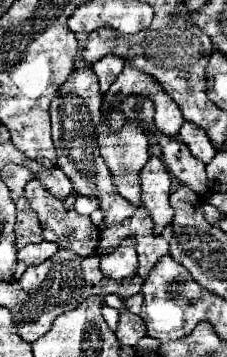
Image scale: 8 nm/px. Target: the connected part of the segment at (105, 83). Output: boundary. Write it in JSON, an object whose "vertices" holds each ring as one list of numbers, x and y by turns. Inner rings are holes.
{"vertices":[[106,56,98,60,98,64,92,64,92,70,100,80,100,90,106,92,116,80,116,76,122,72,122,60,118,60,118,56]]}

